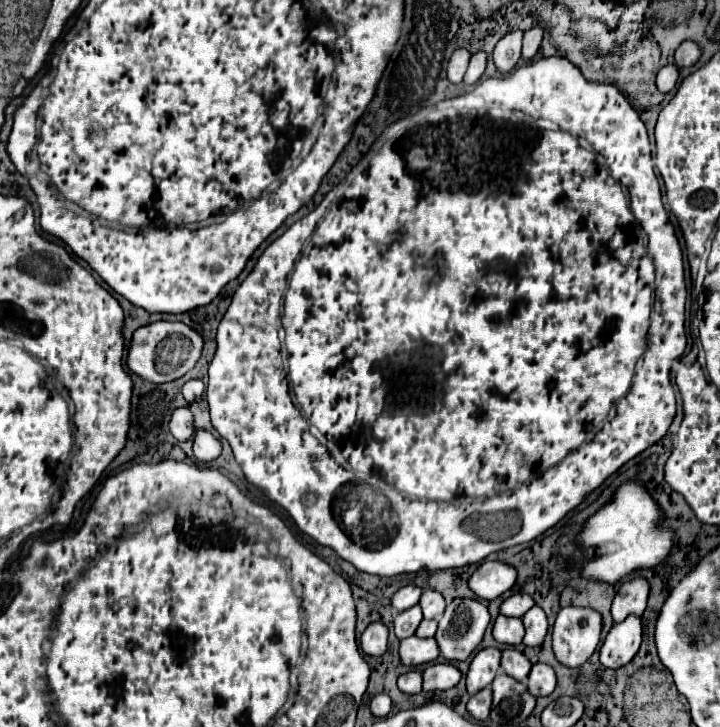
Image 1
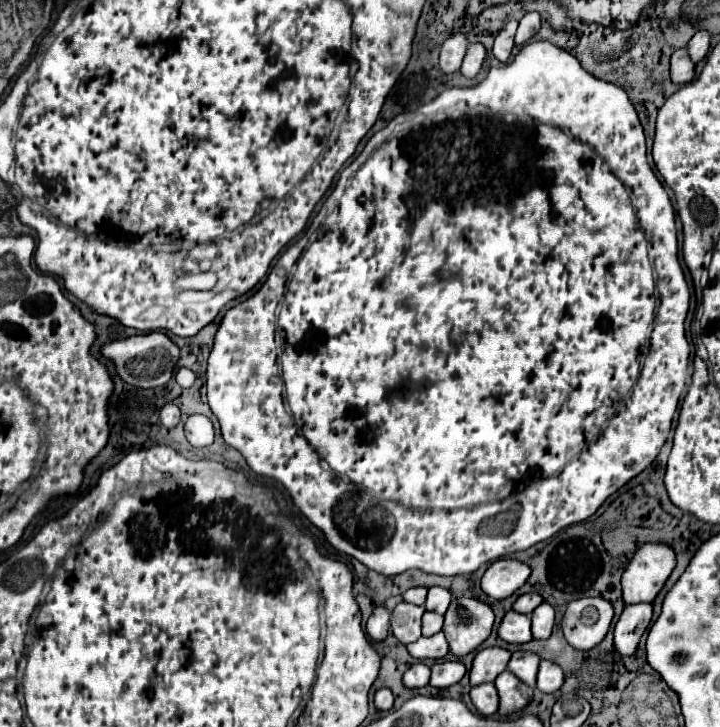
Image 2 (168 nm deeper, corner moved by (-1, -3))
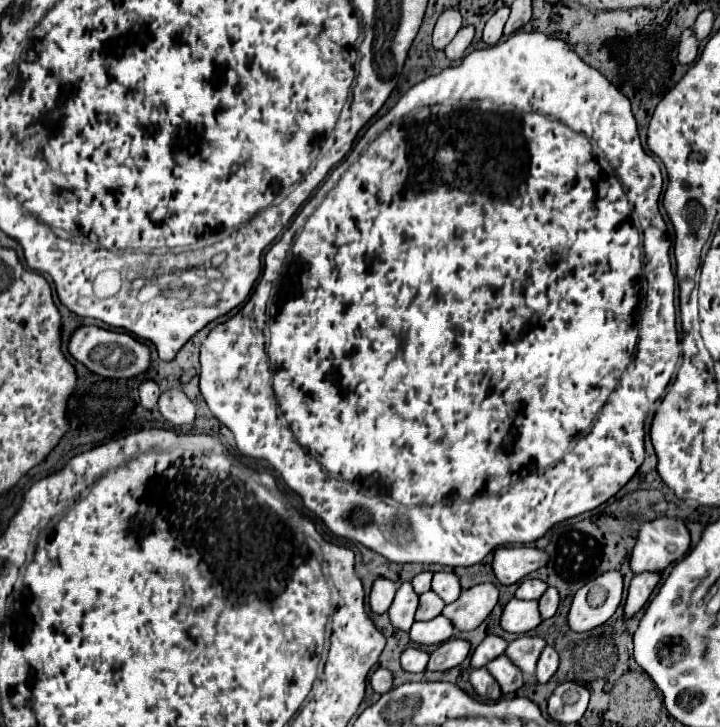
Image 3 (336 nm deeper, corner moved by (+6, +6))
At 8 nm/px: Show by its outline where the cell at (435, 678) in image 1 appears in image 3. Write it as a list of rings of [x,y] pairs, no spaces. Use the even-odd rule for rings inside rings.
[[[454,638],[454,640],[446,640],[444,644],[440,644],[432,654],[430,654],[430,662],[428,662],[428,670],[432,672],[446,672],[454,666],[458,666],[470,652],[470,644],[466,640]]]

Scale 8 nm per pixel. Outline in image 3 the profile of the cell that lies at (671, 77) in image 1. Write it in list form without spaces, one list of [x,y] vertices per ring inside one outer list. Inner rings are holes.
[[[688,28],[682,32],[680,36],[680,44],[678,44],[678,62],[680,64],[692,64],[696,60],[698,54],[698,40],[694,36],[694,32]]]

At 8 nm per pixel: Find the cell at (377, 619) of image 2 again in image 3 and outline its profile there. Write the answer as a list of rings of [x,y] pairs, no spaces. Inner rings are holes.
[[[386,578],[376,580],[372,586],[372,592],[370,592],[370,610],[374,614],[384,614],[390,608],[394,594],[396,594],[396,588],[390,580],[386,580]]]

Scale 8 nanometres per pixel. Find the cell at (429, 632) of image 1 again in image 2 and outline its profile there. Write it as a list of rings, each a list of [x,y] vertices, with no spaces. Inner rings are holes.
[[[425,611],[423,615],[423,635],[435,635],[439,633],[443,627],[443,615],[439,613],[431,613],[431,611]]]

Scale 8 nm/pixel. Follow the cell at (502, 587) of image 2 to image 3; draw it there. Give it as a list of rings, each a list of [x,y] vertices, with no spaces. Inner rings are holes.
[[[506,546],[494,550],[492,572],[500,584],[508,586],[522,580],[530,572],[542,568],[546,562],[548,562],[548,554],[538,548]]]

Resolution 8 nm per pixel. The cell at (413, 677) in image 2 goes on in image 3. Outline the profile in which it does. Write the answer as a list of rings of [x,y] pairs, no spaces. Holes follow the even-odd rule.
[[[406,648],[400,656],[400,664],[406,672],[424,672],[428,664],[428,654],[418,648]]]

